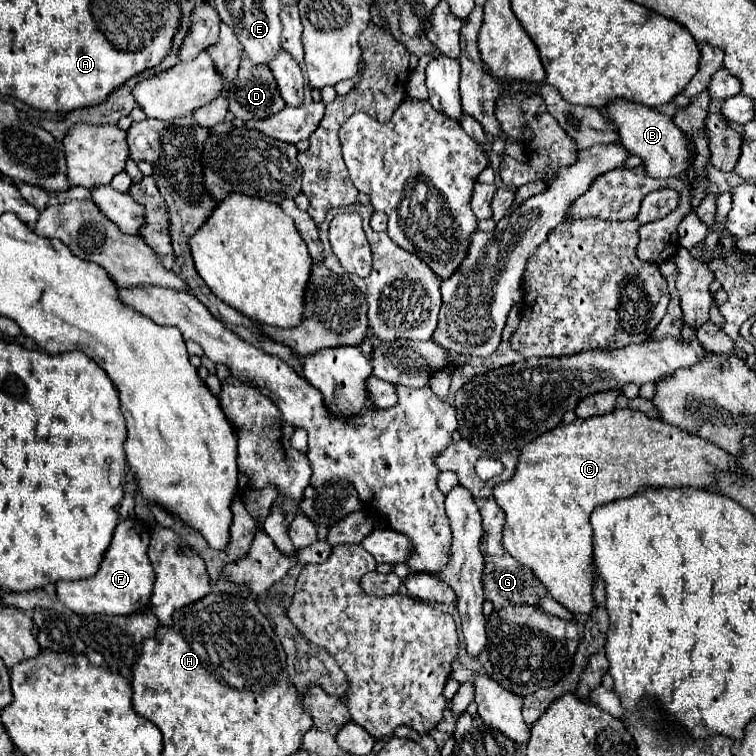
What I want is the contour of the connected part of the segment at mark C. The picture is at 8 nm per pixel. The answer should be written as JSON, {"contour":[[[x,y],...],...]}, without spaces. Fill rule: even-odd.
{"contour":[[[614,409],[604,415],[588,419],[574,419],[570,425],[560,425],[544,435],[536,437],[534,443],[524,445],[518,455],[516,473],[512,479],[494,487],[494,499],[506,513],[506,525],[502,543],[504,549],[534,571],[536,579],[546,587],[548,595],[564,605],[572,613],[590,613],[594,607],[592,581],[596,569],[592,565],[592,527],[590,513],[604,503],[620,497],[630,497],[644,487],[716,487],[714,471],[726,471],[738,467],[732,457],[710,441],[690,435],[674,425],[660,419],[650,419],[642,411]]]}

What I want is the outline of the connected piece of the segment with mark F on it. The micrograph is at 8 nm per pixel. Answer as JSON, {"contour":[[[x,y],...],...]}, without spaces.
{"contour":[[[138,519],[120,521],[114,529],[114,537],[104,553],[98,573],[78,581],[58,581],[56,583],[58,601],[78,615],[92,615],[92,613],[132,615],[136,611],[146,609],[154,585],[154,571],[146,555],[148,543],[150,533]]]}

